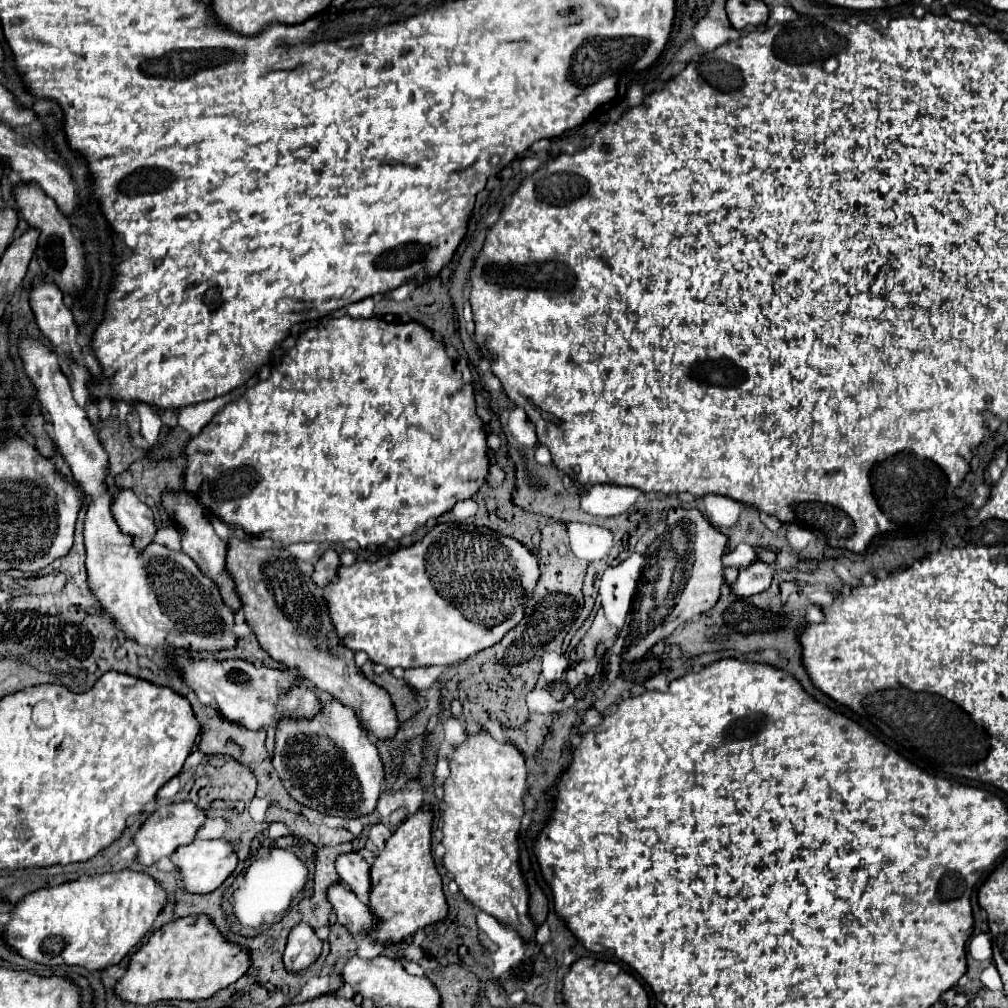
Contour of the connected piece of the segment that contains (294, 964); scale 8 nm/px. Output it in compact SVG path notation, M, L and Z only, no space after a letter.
M307 923L295 925L289 933L287 947L283 953L285 969L291 973L307 969L319 957L321 945L323 945L323 941L315 935L313 927L309 927Z

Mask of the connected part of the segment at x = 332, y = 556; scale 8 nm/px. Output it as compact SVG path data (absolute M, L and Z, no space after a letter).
M327 549L313 565L313 583L325 587L329 581L337 577L339 567L339 555L333 549Z

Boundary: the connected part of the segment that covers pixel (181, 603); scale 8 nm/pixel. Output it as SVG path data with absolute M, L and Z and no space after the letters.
M23 337L19 343L19 357L27 377L37 389L37 399L51 421L51 437L89 499L85 517L87 573L89 589L95 593L101 607L113 617L115 625L139 645L173 645L189 651L219 651L235 647L235 617L229 607L225 607L217 585L199 571L195 561L185 553L171 551L157 543L151 543L143 553L137 553L133 537L121 533L111 515L113 497L107 485L107 453L85 411L75 403L69 381L59 369L57 355L37 339Z

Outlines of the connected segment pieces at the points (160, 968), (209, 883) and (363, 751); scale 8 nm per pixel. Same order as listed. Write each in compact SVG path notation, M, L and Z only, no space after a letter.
M205 915L171 919L155 929L129 959L127 973L115 985L115 995L131 1005L151 1005L159 1001L201 1001L235 983L251 965L249 953L229 943Z
M195 839L189 845L183 845L181 849L177 849L177 853L171 855L171 863L175 865L175 869L181 873L181 889L185 893L211 893L215 891L237 867L237 855L233 853L231 845L225 839L213 839L213 841L201 841Z
M317 693L321 701L321 713L313 719L295 719L287 717L277 723L275 733L275 771L283 781L289 795L311 809L317 809L331 817L353 819L371 815L377 807L377 799L383 785L383 763L379 759L375 743L369 739L369 733L359 725L355 711L345 707L329 693Z

